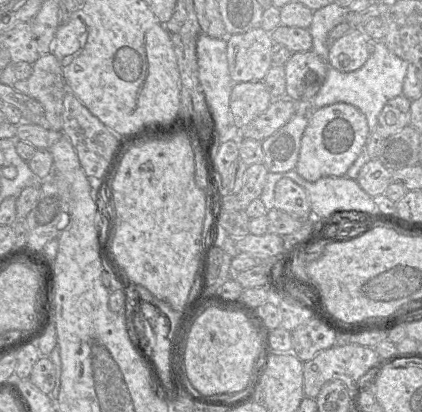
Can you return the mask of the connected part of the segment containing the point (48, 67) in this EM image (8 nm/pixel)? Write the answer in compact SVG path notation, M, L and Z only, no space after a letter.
M50 51L32 65L32 73L25 80L16 80L16 91L36 99L45 109L46 120L52 130L63 127L63 99L67 89L61 65Z

